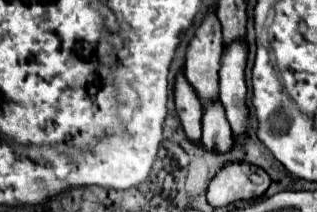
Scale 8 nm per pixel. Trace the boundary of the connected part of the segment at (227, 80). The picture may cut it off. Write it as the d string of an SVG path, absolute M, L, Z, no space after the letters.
M234 39L222 49L220 61L220 101L224 103L226 117L232 127L232 135L240 135L246 129L246 83L244 69L248 61L248 43Z

